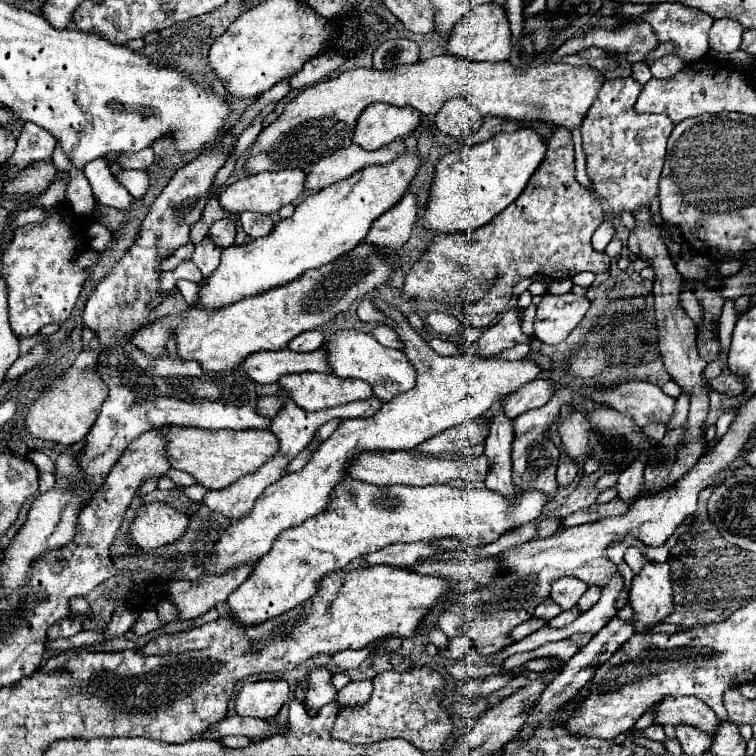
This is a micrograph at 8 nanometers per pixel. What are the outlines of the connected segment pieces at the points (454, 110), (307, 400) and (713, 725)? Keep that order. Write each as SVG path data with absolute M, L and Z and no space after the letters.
M451 98L435 114L435 128L453 138L469 138L483 124L481 112L463 98Z
M321 372L287 374L279 378L279 386L303 410L315 412L337 404L347 404L371 396L371 386L363 380L335 378Z
M679 696L669 698L657 704L655 724L691 724L703 732L713 734L719 726L719 720L711 708L707 708L697 696Z

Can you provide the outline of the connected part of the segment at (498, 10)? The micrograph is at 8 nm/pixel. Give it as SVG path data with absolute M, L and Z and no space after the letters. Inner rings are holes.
M495 2L473 8L467 16L463 16L463 20L455 24L451 38L447 42L447 54L463 56L465 60L471 62L503 62L507 60L509 50L511 50L511 38L507 16L503 16L503 6Z

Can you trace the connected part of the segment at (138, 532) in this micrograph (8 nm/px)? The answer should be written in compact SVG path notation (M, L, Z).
M141 504L129 526L129 542L139 550L153 550L179 540L189 526L189 516L169 504Z

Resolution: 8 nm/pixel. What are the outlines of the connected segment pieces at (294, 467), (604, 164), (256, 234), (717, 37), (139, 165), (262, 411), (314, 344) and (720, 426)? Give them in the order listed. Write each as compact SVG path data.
M307 447L302 452L300 452L297 457L295 457L289 464L287 468L287 474L297 472L301 470L307 462L311 459L311 456L313 454L313 450L311 448Z
M631 76L607 80L581 124L587 172L593 180L597 198L613 208L613 218L619 218L625 210L633 212L637 204L651 202L657 196L665 146L673 130L673 122L667 120L667 116L635 114L633 106L641 90L643 86Z
M245 212L239 216L239 222L241 222L241 228L245 230L247 236L251 238L263 238L267 236L275 222L271 216L265 216L265 214L255 214L255 212Z
M729 18L715 20L709 30L709 46L719 52L735 52L739 50L741 34L743 34L743 26L737 24L735 20Z
M151 148L139 150L139 152L123 152L119 154L119 166L121 168L135 168L135 170L147 170L155 162L155 154Z
M277 394L275 396L259 396L259 400L255 404L255 410L257 410L259 416L275 418L283 406L285 406L285 400Z
M309 330L309 332L301 332L299 336L295 336L287 348L291 348L293 352L313 352L323 346L323 340L325 336L319 330Z
M727 412L727 414L723 414L723 416L717 420L717 436L715 440L706 447L706 451L710 451L721 436L723 436L723 432L727 432L731 420L733 420L733 412Z

